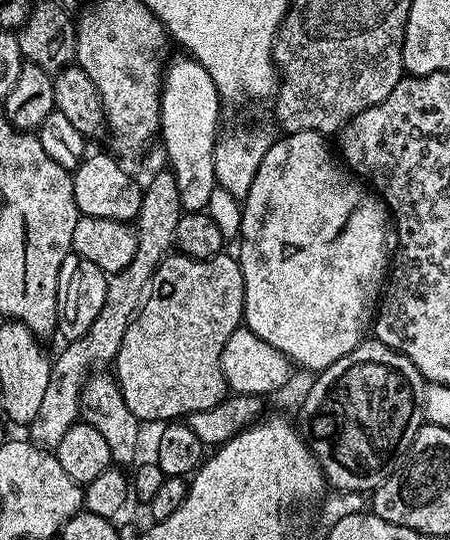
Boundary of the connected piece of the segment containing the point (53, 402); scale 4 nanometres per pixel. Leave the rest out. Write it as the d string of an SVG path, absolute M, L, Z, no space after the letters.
M163 169L152 177L143 187L143 200L139 210L139 218L134 222L137 237L137 253L125 269L107 280L105 305L101 305L101 313L97 313L97 321L89 325L89 333L80 339L72 339L67 348L58 356L54 356L49 377L49 389L45 389L45 398L41 401L41 410L29 425L30 442L44 448L53 449L65 437L65 433L80 422L80 399L84 383L94 372L98 363L110 364L115 354L121 349L121 341L125 337L125 329L141 313L145 301L149 301L149 293L153 285L153 277L164 257L172 254L175 247L177 221L184 212L181 201L177 197L177 181L170 169Z

